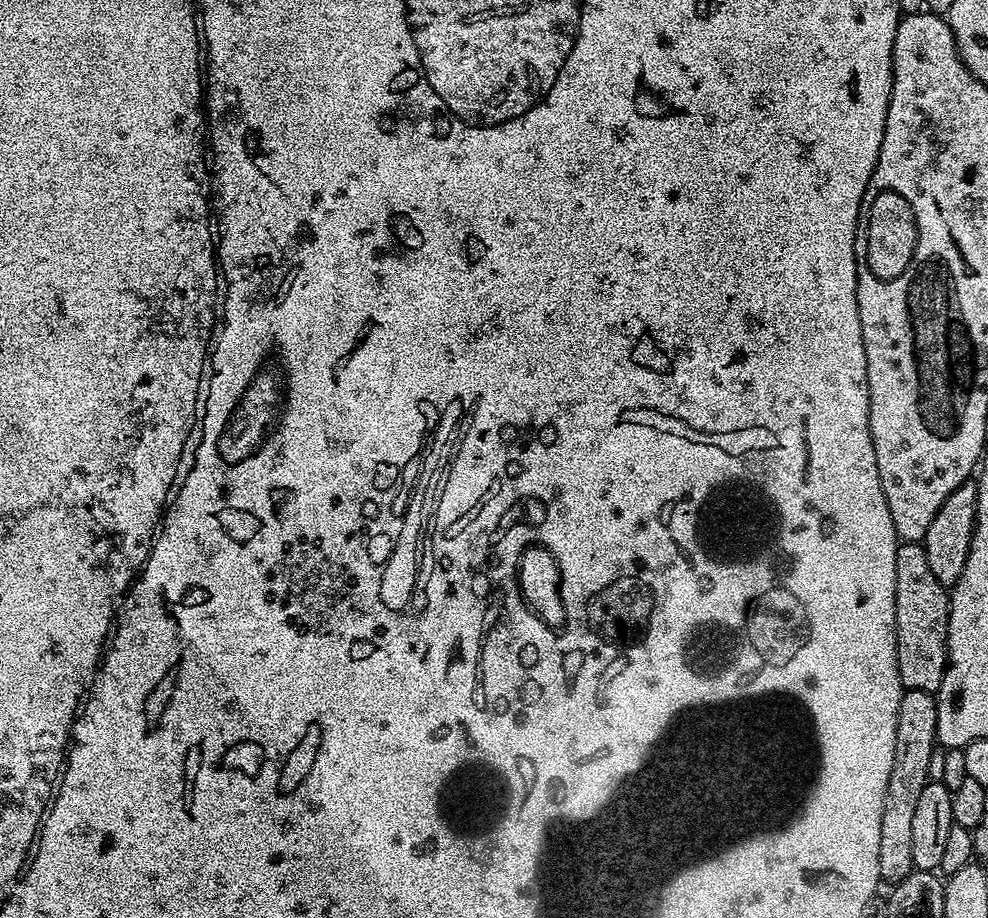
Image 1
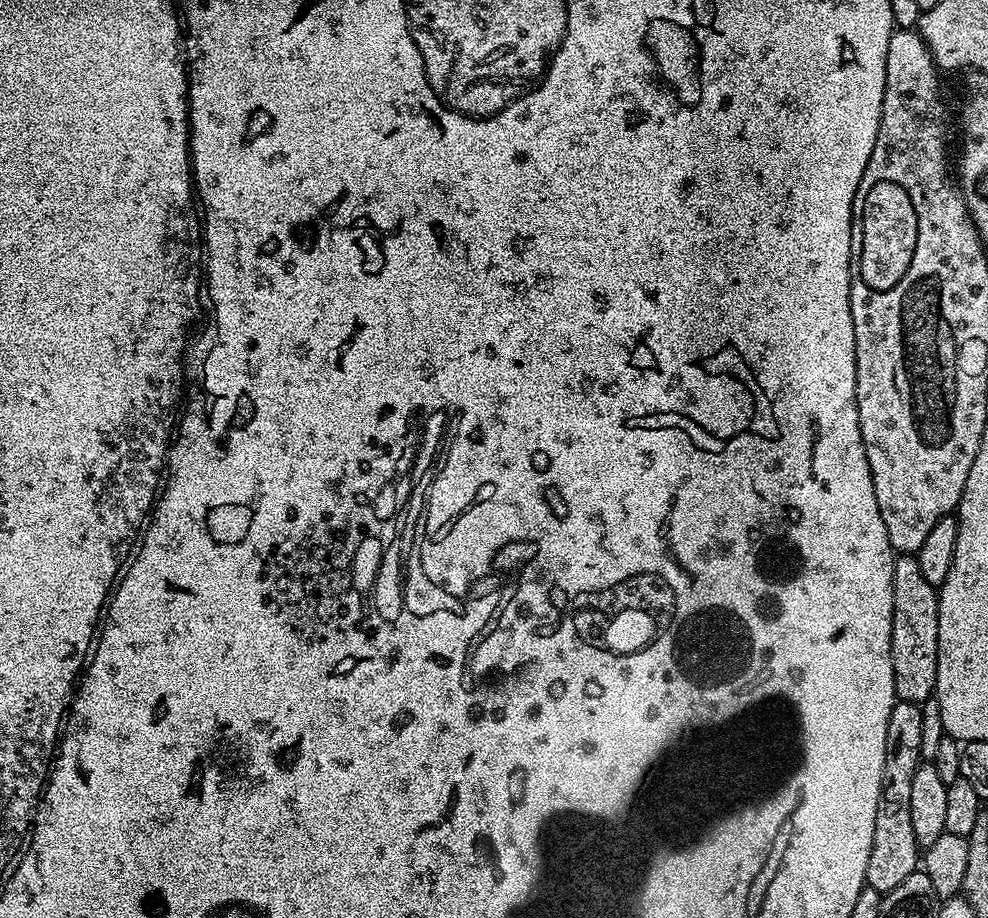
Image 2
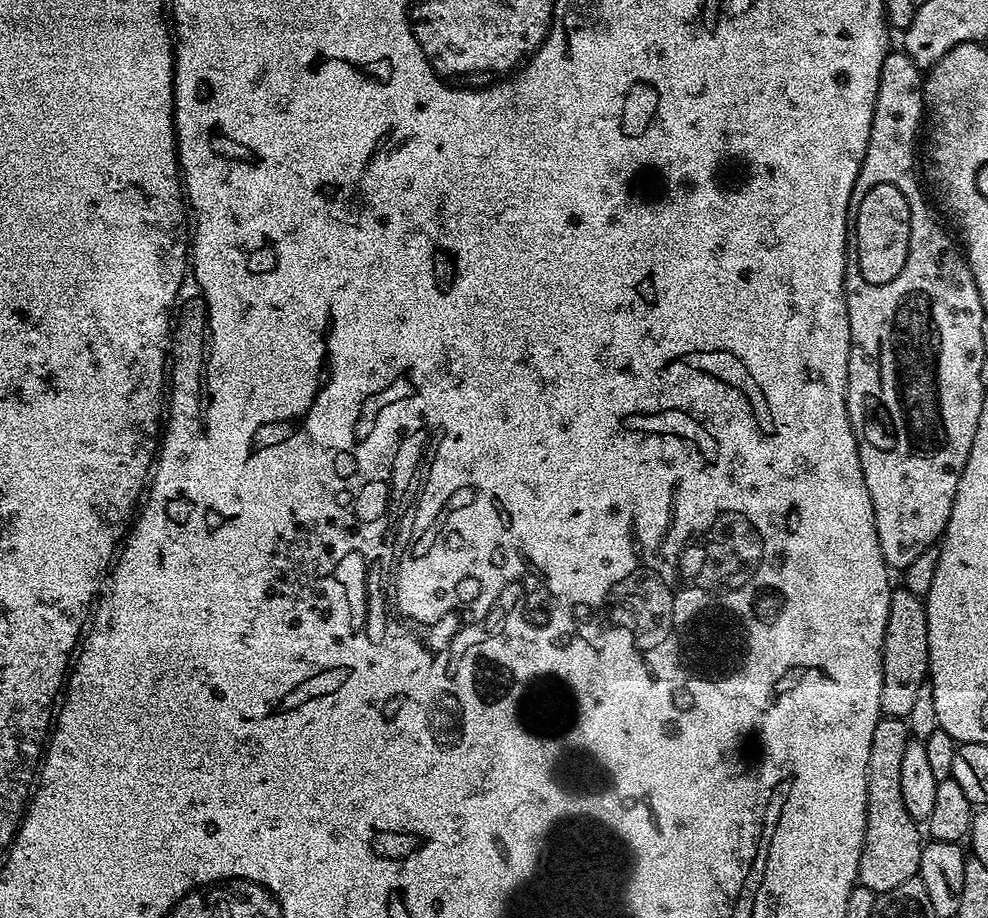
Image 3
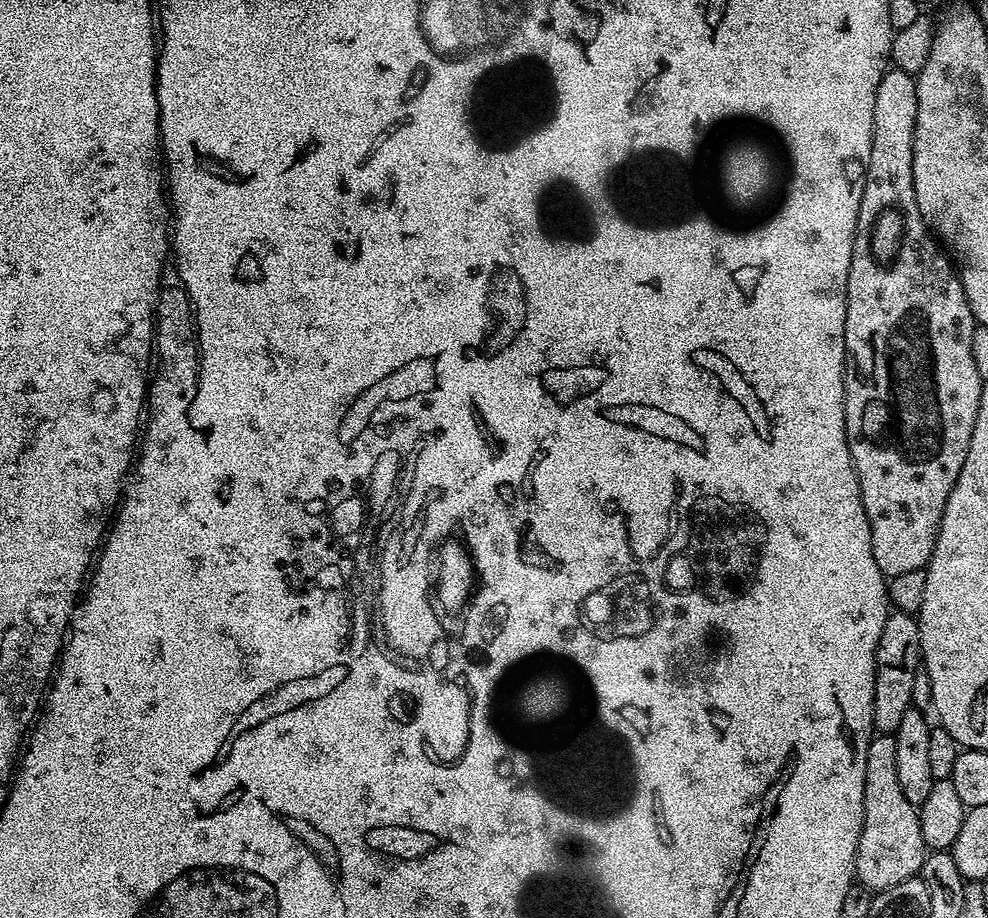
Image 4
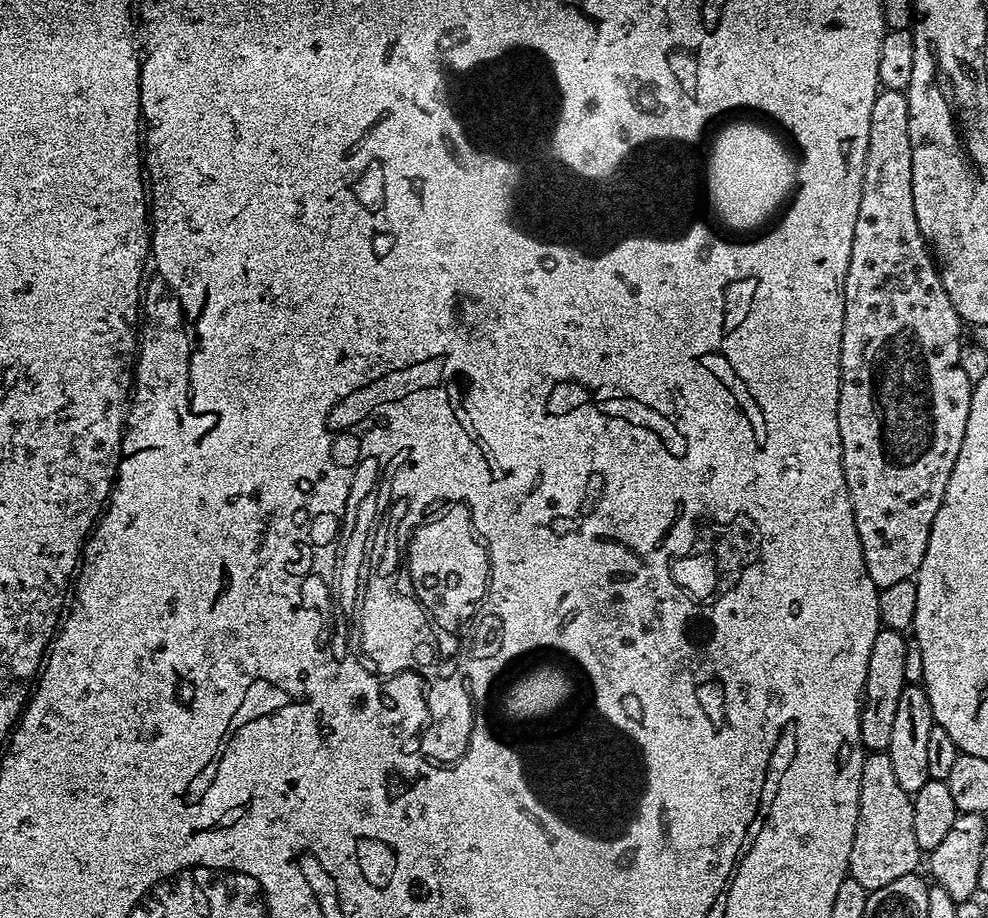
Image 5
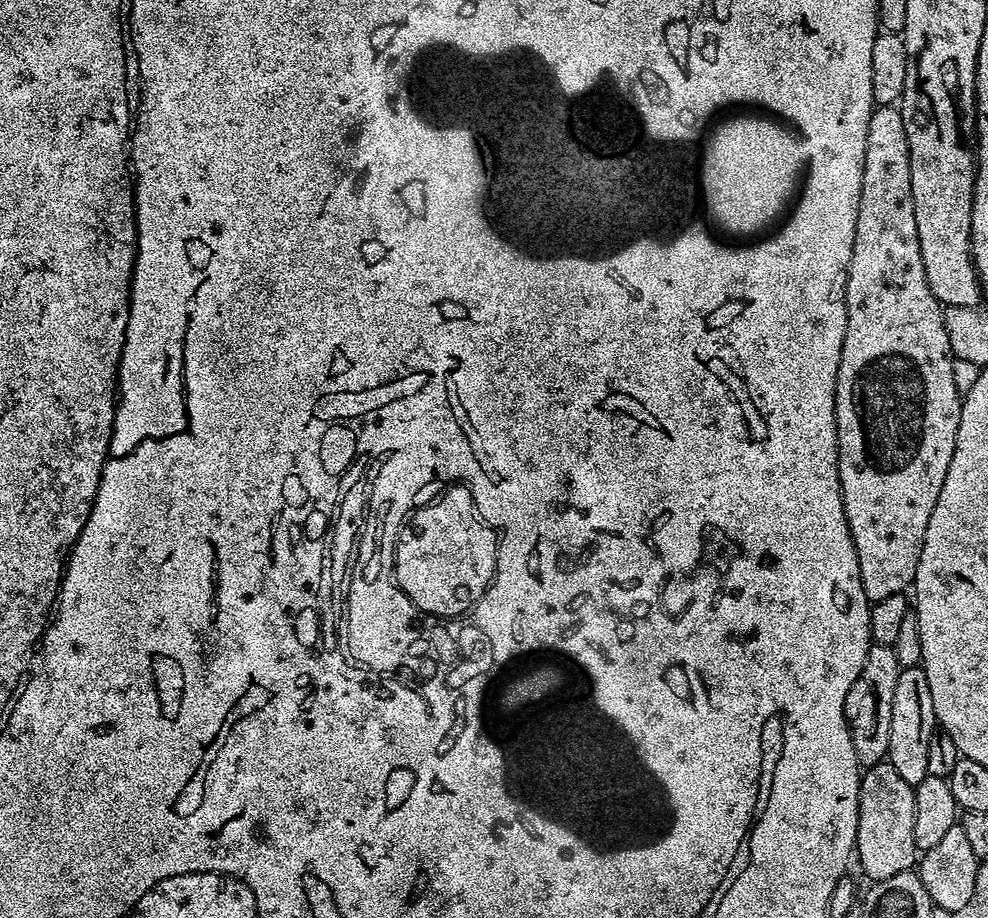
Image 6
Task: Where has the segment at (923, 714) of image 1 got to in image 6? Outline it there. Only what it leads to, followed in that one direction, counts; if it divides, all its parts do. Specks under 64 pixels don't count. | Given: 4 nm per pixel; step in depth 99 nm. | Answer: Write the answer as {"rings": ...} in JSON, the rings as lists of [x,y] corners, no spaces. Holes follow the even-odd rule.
{"rings":[[[890,763],[875,764],[860,773],[858,790],[858,834],[855,859],[869,876],[869,881],[894,878],[894,874],[913,871],[918,860],[914,842],[915,787],[898,775]]]}

